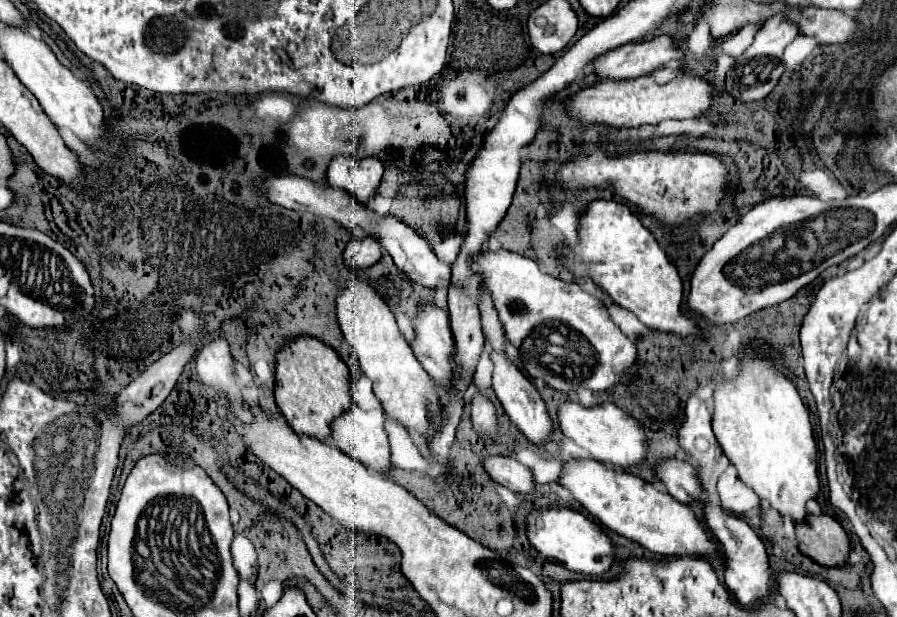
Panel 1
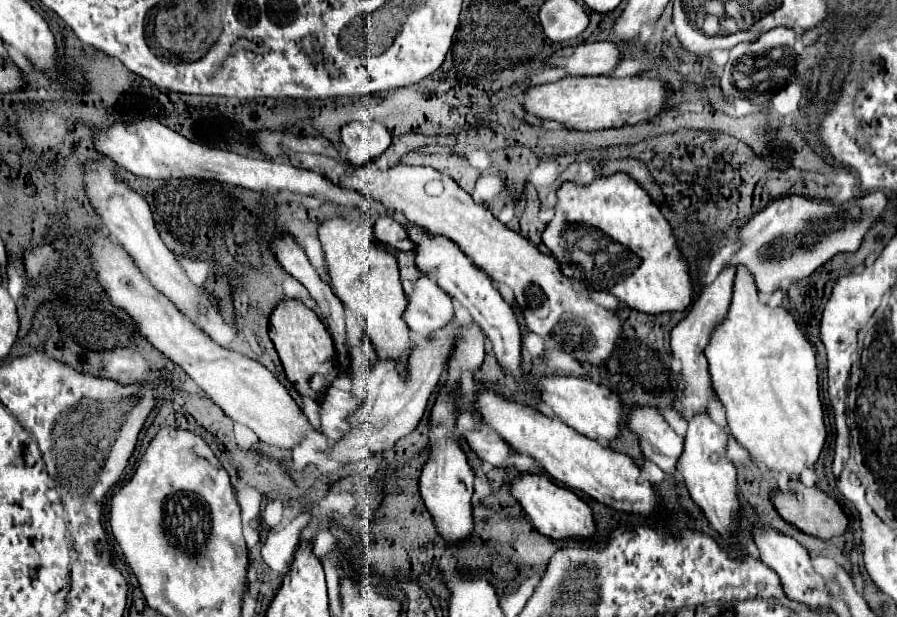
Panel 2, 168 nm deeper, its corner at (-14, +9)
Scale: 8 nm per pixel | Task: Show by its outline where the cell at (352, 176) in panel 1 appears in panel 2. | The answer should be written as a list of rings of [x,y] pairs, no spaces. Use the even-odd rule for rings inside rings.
[[[350,122],[342,128],[342,142],[348,162],[364,166],[388,150],[392,136],[380,122]]]

